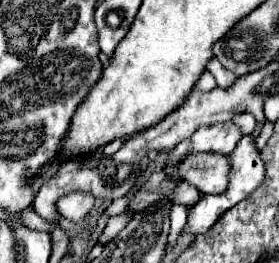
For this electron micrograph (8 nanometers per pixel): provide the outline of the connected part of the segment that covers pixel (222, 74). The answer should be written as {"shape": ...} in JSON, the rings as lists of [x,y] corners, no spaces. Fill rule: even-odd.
{"shape":[[[212,58],[212,62],[208,64],[208,70],[212,72],[213,76],[216,76],[216,82],[219,87],[228,88],[235,82],[236,76],[232,72],[228,72],[220,62],[218,58]]]}

